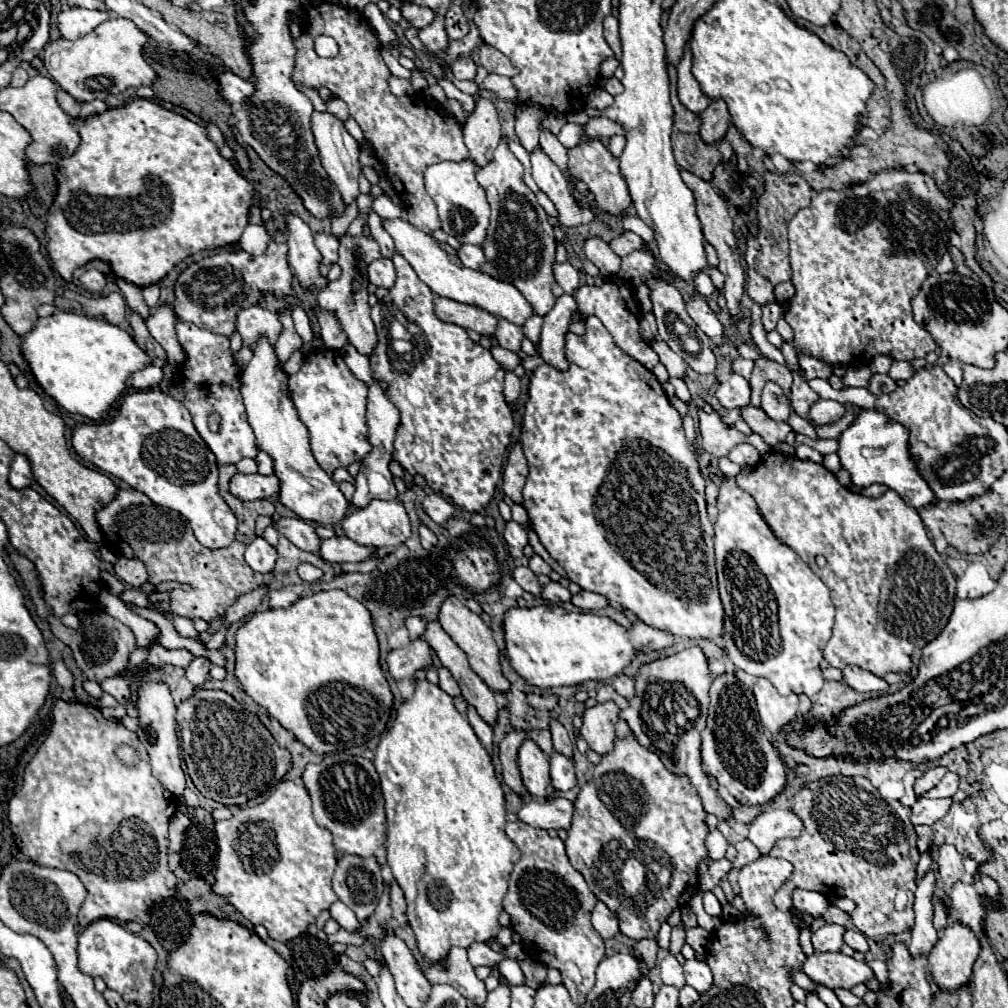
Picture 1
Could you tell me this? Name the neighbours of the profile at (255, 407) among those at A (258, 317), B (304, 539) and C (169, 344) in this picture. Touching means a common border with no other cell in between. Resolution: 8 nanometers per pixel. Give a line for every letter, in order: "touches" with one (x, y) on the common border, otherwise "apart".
A: touches (265, 339)
B: touches (304, 519)
C: apart

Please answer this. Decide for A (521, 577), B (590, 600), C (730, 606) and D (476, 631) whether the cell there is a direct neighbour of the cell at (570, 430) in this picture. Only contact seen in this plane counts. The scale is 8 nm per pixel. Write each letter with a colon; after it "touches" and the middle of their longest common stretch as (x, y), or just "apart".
A: apart
B: touches (597, 593)
C: touches (717, 582)
D: apart

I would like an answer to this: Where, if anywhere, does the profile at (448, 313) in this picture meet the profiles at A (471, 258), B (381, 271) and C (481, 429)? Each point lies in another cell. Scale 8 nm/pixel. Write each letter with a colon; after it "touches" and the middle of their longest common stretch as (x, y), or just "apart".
A: apart
B: apart
C: touches (444, 319)

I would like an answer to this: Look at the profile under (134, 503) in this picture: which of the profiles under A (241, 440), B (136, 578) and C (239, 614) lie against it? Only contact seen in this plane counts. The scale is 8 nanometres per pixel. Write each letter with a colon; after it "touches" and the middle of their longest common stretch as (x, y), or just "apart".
A: touches (227, 463)
B: touches (141, 561)
C: touches (243, 594)

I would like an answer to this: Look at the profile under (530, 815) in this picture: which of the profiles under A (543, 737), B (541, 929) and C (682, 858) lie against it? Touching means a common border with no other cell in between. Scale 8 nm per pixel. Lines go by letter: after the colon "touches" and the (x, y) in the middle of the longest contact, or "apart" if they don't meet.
A: apart
B: touches (533, 825)
C: touches (572, 817)

